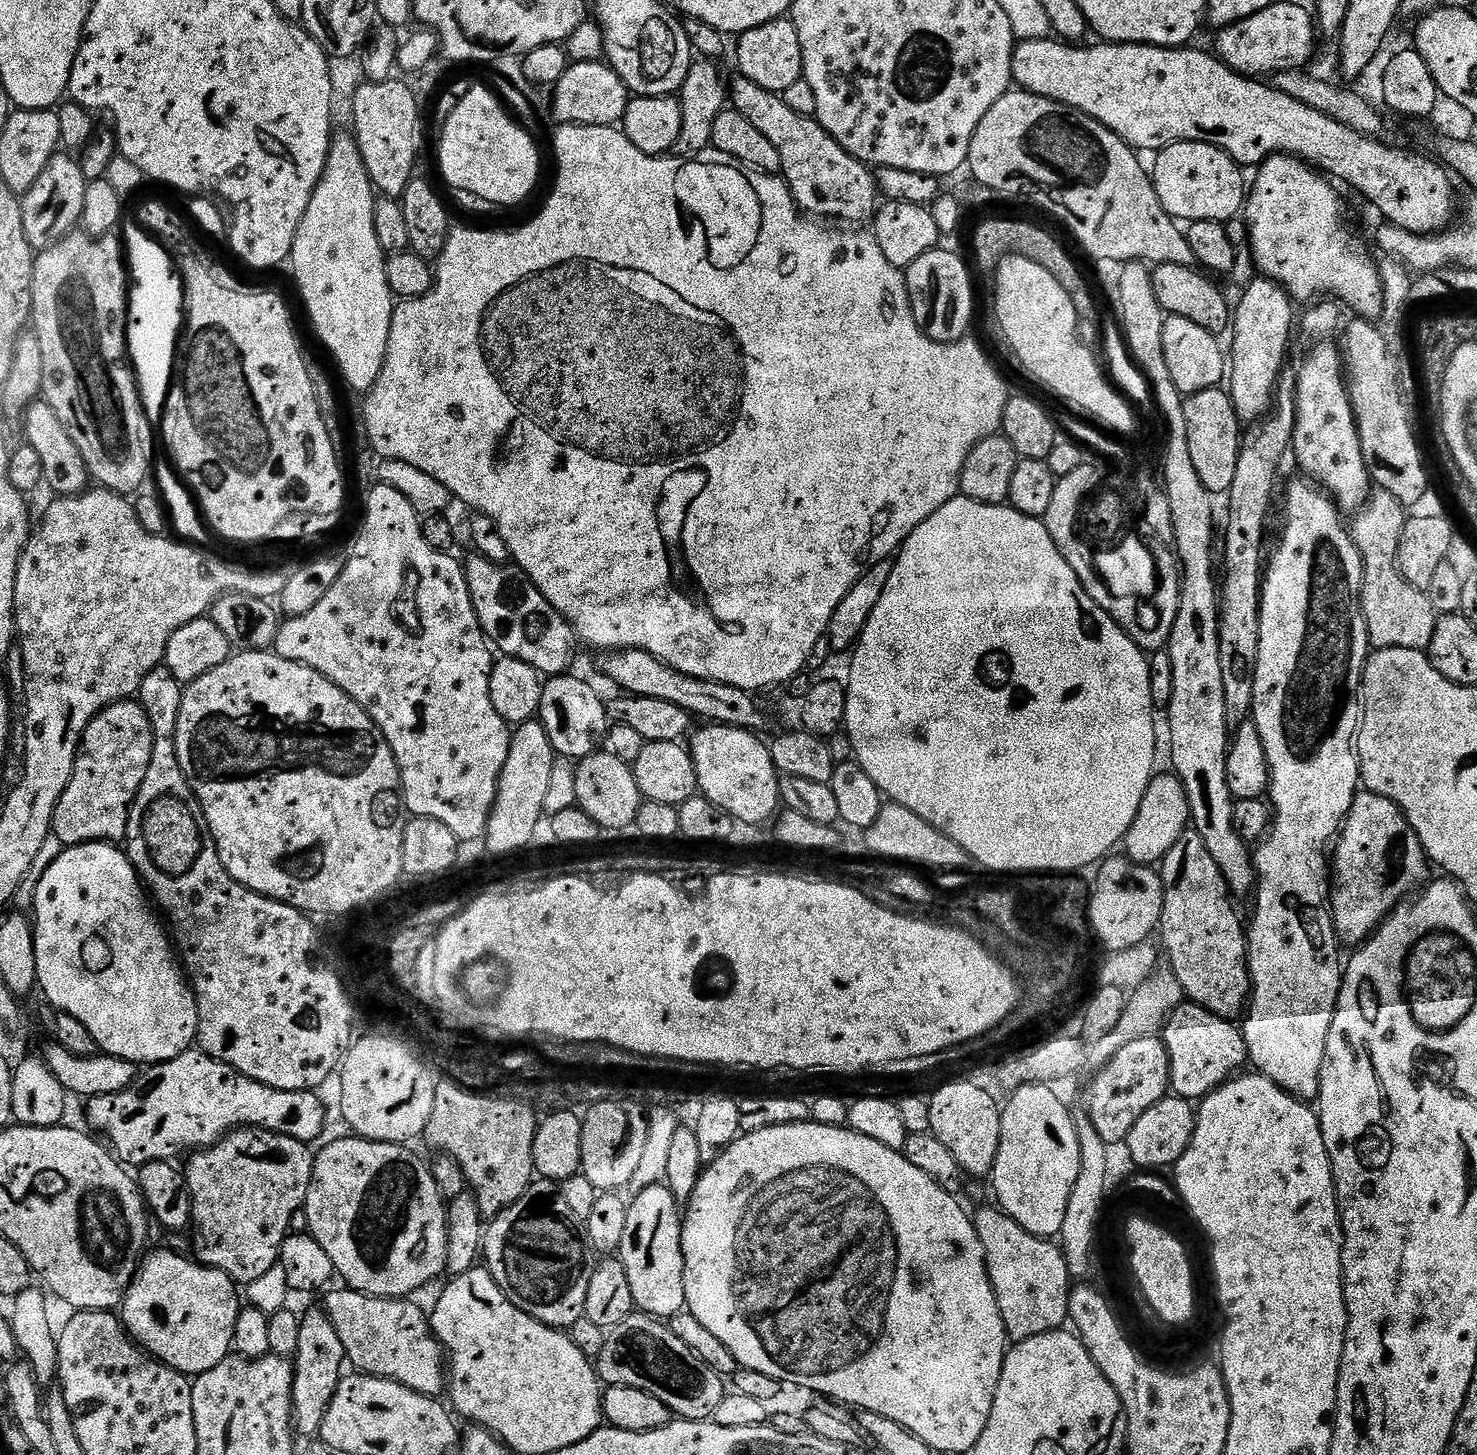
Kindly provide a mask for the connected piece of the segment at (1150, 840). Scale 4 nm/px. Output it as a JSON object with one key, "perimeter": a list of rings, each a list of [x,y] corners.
{"perimeter":[[[1175,774],[1167,775],[1153,775],[1152,780],[1146,786],[1146,794],[1142,794],[1142,806],[1138,806],[1138,814],[1134,814],[1134,822],[1127,834],[1124,835],[1122,848],[1125,850],[1123,849],[1123,851],[1126,853],[1127,859],[1136,864],[1159,865],[1163,861],[1164,855],[1170,850],[1170,846],[1174,846],[1174,842],[1178,842],[1178,838],[1182,838],[1182,834],[1189,831],[1192,815],[1186,798],[1186,790]]]}

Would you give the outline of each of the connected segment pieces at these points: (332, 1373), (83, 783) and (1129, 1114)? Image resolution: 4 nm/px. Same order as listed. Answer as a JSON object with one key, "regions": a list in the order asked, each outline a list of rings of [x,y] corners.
{"regions":[[[[312,1308],[308,1313],[303,1313],[298,1330],[298,1350],[294,1357],[294,1367],[296,1377],[292,1395],[292,1426],[297,1437],[315,1437],[326,1418],[336,1387],[341,1382],[342,1373],[345,1371],[343,1368],[346,1368],[342,1338],[338,1338],[338,1330],[334,1330],[334,1322],[330,1322],[327,1311],[320,1309],[319,1312],[318,1309]]],[[[135,699],[119,700],[116,704],[111,704],[108,708],[103,708],[95,718],[86,726],[84,737],[80,739],[80,753],[76,755],[76,765],[74,774],[54,810],[52,819],[52,835],[57,836],[64,846],[73,844],[95,844],[97,842],[120,842],[128,835],[128,815],[132,809],[132,804],[136,800],[138,790],[142,786],[142,778],[146,778],[146,770],[150,770],[150,758],[154,754],[154,730],[150,726],[150,718],[146,718],[146,710]]],[[[1160,1036],[1142,1038],[1118,1050],[1118,1054],[1114,1054],[1114,1058],[1095,1075],[1088,1088],[1088,1117],[1090,1122],[1094,1122],[1094,1130],[1098,1130],[1102,1142],[1110,1146],[1123,1145],[1130,1130],[1134,1130],[1134,1122],[1138,1122],[1154,1102],[1169,1095],[1170,1060],[1163,1039]]]]}

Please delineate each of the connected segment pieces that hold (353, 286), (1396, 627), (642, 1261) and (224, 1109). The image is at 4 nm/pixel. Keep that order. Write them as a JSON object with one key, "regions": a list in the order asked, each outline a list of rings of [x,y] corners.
{"regions":[[[[337,135],[328,151],[322,178],[310,198],[310,206],[306,206],[306,214],[298,226],[290,257],[296,288],[304,299],[304,308],[321,342],[328,347],[345,382],[359,394],[371,392],[382,374],[384,360],[388,357],[388,339],[394,311],[392,287],[386,282],[386,253],[378,242],[378,230],[374,230],[374,206],[377,199],[378,193],[372,186],[372,179],[362,162],[362,154],[355,139],[351,135]]],[[[1373,491],[1369,495],[1363,508],[1355,513],[1353,522],[1350,524],[1352,541],[1358,546],[1358,554],[1364,563],[1364,585],[1360,591],[1360,609],[1364,615],[1364,621],[1368,627],[1368,642],[1373,649],[1381,648],[1418,648],[1427,649],[1430,638],[1434,636],[1434,626],[1438,619],[1438,613],[1434,606],[1430,606],[1430,598],[1423,588],[1410,586],[1406,578],[1398,570],[1396,555],[1402,538],[1402,530],[1406,519],[1406,508],[1389,492]]],[[[664,1184],[641,1189],[636,1197],[631,1197],[618,1259],[626,1270],[626,1278],[630,1278],[630,1294],[634,1294],[636,1308],[643,1315],[661,1322],[678,1315],[686,1308],[683,1229],[681,1205],[676,1203],[674,1194]]],[[[189,1050],[178,1054],[178,1058],[153,1064],[141,1071],[136,1081],[118,1094],[91,1097],[87,1101],[88,1120],[92,1123],[91,1131],[103,1137],[125,1165],[143,1166],[159,1160],[176,1162],[180,1155],[183,1157],[211,1148],[238,1128],[265,1128],[268,1132],[277,1132],[311,1145],[312,1140],[324,1132],[324,1104],[316,1096],[319,1095],[315,1091],[295,1092],[266,1086],[254,1078],[246,1078],[246,1074],[234,1070],[229,1064],[210,1058],[205,1052]]]]}

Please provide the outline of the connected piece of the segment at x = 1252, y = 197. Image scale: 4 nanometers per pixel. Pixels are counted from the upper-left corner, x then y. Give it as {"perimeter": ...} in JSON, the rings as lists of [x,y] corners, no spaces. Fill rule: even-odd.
{"perimeter":[[[1283,154],[1271,156],[1255,172],[1256,181],[1253,184],[1251,181],[1246,196],[1246,217],[1252,256],[1260,271],[1257,273],[1281,284],[1293,301],[1312,302],[1317,298],[1335,298],[1345,309],[1353,308],[1356,311],[1353,313],[1359,319],[1379,321],[1379,316],[1383,317],[1385,311],[1377,261],[1372,260],[1367,246],[1356,237],[1355,230],[1344,224],[1344,204],[1339,194],[1332,189],[1333,181],[1321,175],[1311,164]]]}

